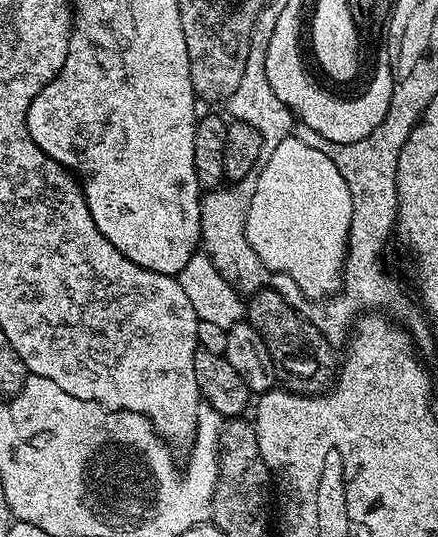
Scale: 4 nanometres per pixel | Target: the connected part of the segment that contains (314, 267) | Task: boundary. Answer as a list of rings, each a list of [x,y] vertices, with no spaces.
[[[282,141],[263,163],[257,170],[256,183],[252,185],[252,200],[245,208],[248,243],[252,251],[260,255],[260,263],[274,273],[288,275],[288,279],[296,283],[301,296],[326,299],[341,288],[345,273],[346,253],[342,249],[342,239],[348,225],[350,199],[344,181],[318,149],[300,145],[298,141]]]

